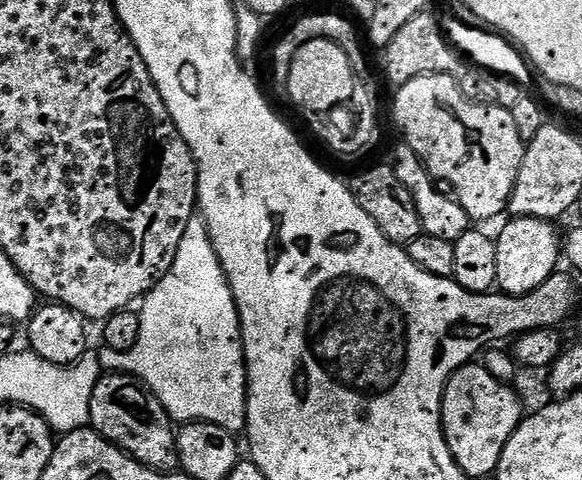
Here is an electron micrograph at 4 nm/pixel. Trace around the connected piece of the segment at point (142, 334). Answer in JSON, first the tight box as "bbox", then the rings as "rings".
{"bbox":[103,219,247,434],"rings":[[[195,219],[187,225],[187,231],[183,233],[183,243],[179,243],[179,251],[175,255],[175,263],[171,263],[171,271],[160,281],[149,293],[146,293],[139,305],[141,315],[141,326],[139,327],[139,343],[135,343],[133,349],[128,349],[126,353],[106,352],[103,357],[104,364],[112,372],[128,373],[137,378],[150,393],[163,403],[163,407],[177,423],[188,423],[190,421],[206,421],[215,423],[223,427],[228,433],[240,434],[245,428],[245,412],[247,411],[247,379],[245,378],[245,349],[241,345],[241,320],[237,314],[237,304],[233,298],[233,292],[229,286],[227,275],[221,266],[221,260],[217,258],[215,247],[209,238],[209,232],[204,220]]]}

